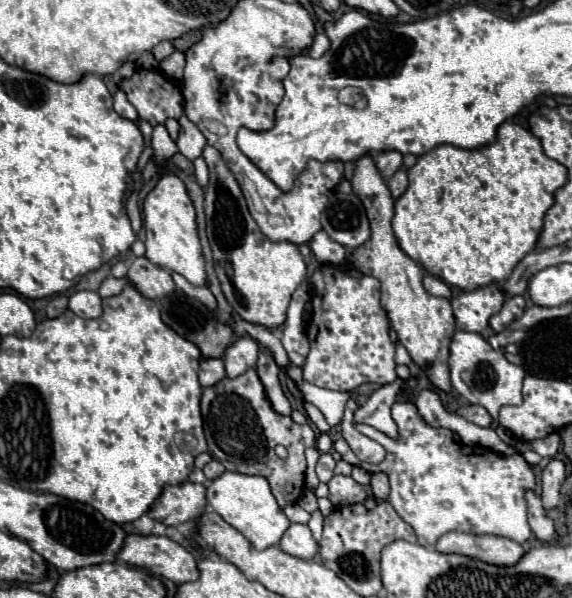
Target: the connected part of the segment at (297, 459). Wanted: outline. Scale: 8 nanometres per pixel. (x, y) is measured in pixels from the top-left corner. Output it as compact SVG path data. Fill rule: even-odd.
M254 368L246 370L238 378L224 378L216 386L212 386L214 394L208 394L204 388L204 398L202 398L202 418L204 418L204 434L208 440L208 450L212 452L214 458L224 462L226 470L230 472L240 472L240 474L258 474L264 476L270 482L272 494L278 500L280 508L286 508L288 504L296 502L302 492L304 492L304 472L306 472L306 460L304 460L304 448L312 446L316 442L316 434L310 428L310 424L296 424L290 416L278 414L272 406L270 400L266 398L266 390L258 378L258 372ZM282 444L288 450L288 458L278 458L274 448Z

